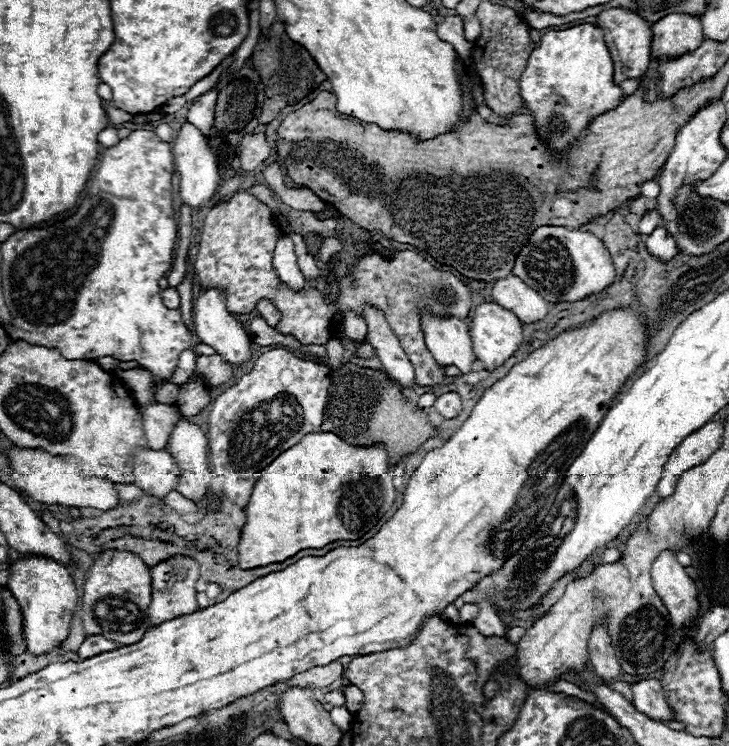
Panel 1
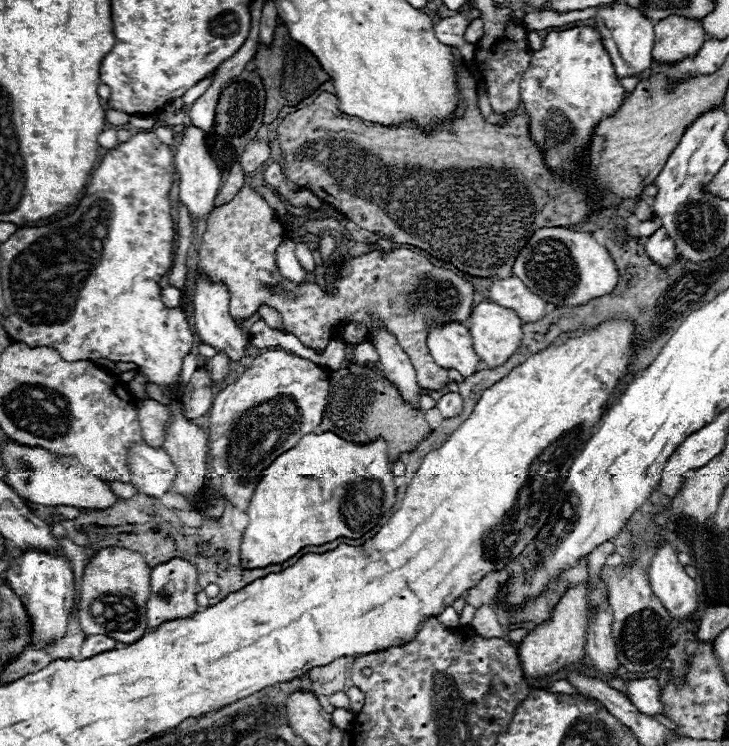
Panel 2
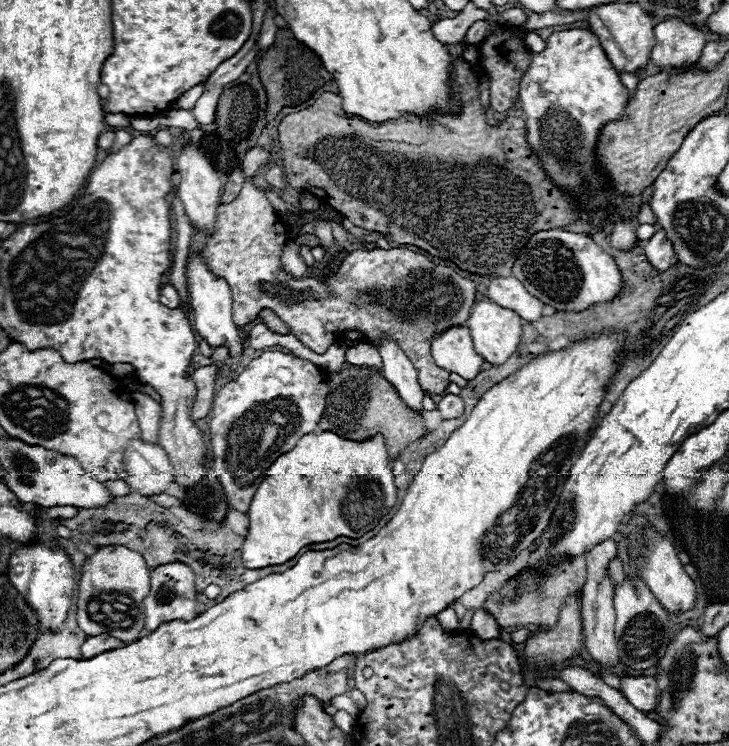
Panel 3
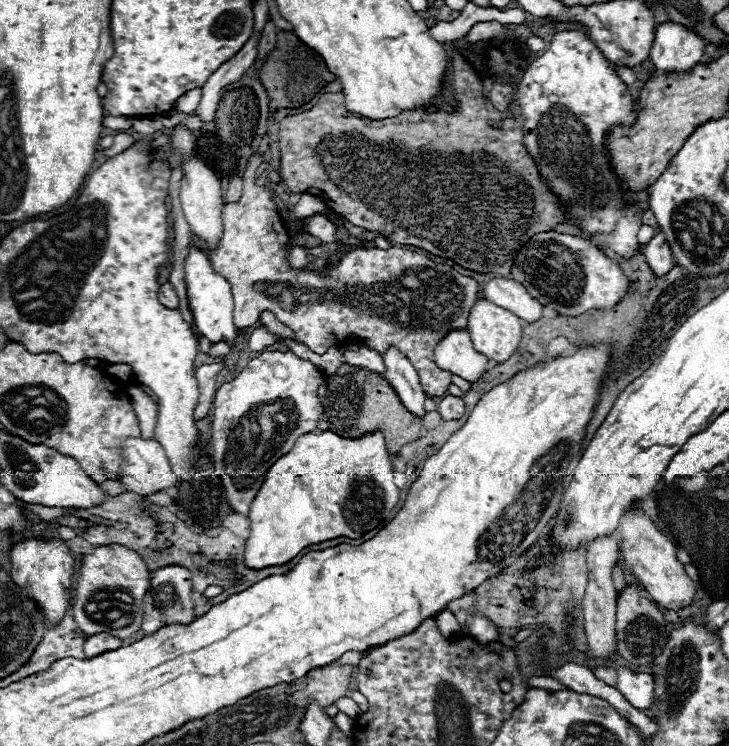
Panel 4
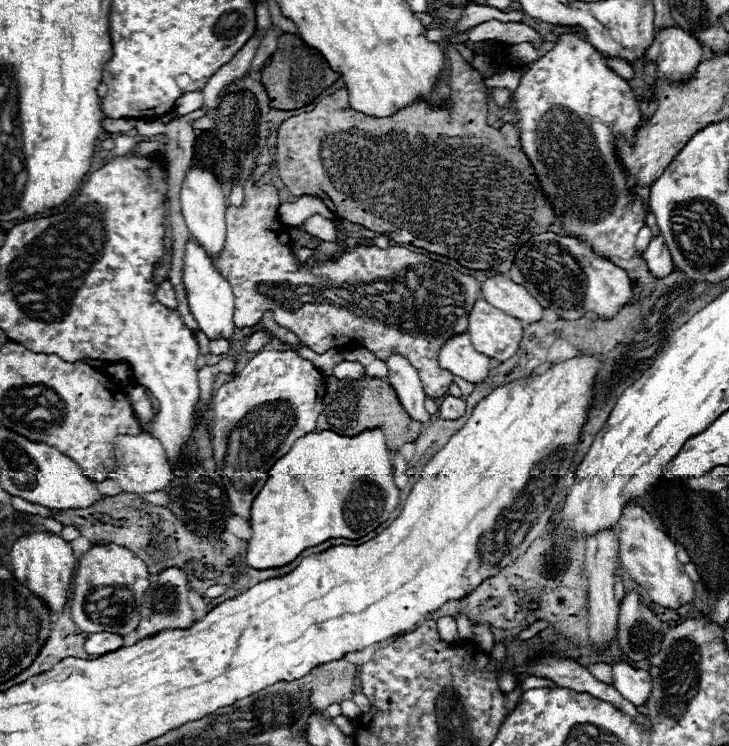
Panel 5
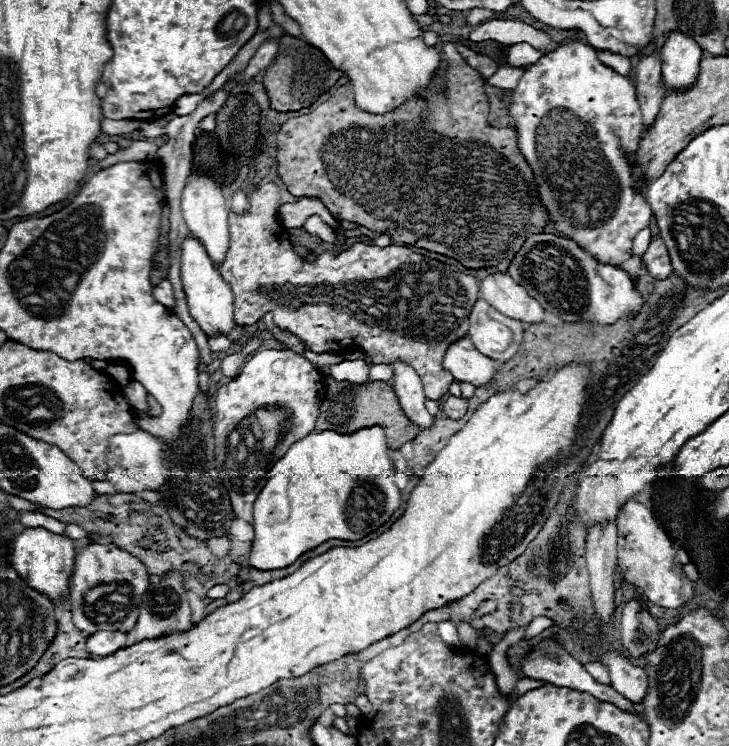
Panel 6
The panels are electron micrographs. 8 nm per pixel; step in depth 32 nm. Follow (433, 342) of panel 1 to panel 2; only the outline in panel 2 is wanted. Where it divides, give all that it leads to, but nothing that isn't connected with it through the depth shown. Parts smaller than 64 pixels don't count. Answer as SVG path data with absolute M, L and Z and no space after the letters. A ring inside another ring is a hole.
M458 322L432 328L428 336L428 348L440 368L454 368L462 376L472 376L480 364L480 356L476 356L472 348L470 330Z

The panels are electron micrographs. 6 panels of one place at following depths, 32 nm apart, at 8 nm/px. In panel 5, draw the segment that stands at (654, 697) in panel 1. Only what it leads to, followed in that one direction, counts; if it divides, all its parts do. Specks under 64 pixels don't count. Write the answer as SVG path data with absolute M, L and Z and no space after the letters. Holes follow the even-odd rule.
M612 658L612 686L634 706L646 704L650 690L652 690L652 680L646 670L632 668L626 662L620 662L618 658Z

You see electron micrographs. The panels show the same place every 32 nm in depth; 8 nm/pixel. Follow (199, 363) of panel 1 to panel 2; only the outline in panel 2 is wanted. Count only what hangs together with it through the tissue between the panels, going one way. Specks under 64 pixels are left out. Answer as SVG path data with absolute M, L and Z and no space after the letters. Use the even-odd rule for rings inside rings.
M216 352L216 356L212 356L212 358L208 360L206 368L210 368L210 372L212 372L212 380L214 380L214 382L222 380L222 378L224 378L224 376L230 372L226 354L224 354L224 352Z

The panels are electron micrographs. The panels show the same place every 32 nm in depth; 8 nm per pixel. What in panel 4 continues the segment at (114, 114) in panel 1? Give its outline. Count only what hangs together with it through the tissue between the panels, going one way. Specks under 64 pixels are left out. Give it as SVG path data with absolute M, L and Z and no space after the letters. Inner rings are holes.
M106 116L104 118L104 126L108 130L112 130L112 132L126 132L126 130L132 128L132 118L126 118L126 116L118 116L118 118Z

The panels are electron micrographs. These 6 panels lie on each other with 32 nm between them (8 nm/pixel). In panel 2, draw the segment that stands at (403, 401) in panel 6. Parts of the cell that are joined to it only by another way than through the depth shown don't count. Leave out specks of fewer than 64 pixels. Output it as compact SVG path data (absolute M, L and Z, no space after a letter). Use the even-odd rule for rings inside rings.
M378 330L372 340L374 348L380 354L380 364L384 370L384 376L396 384L400 396L412 404L414 408L418 408L420 402L420 386L416 382L416 370L412 366L412 362L408 360L408 356L404 354L404 350L400 348L400 344L396 342L396 338L392 334L388 334L388 330Z

